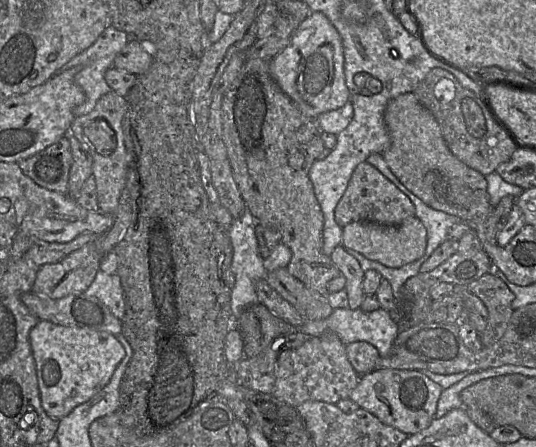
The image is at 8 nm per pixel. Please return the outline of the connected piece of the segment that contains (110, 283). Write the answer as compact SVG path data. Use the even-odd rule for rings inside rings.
M100 270L83 294L96 297L110 309L115 317L123 320L125 315L124 291L120 276L117 273L107 274Z

